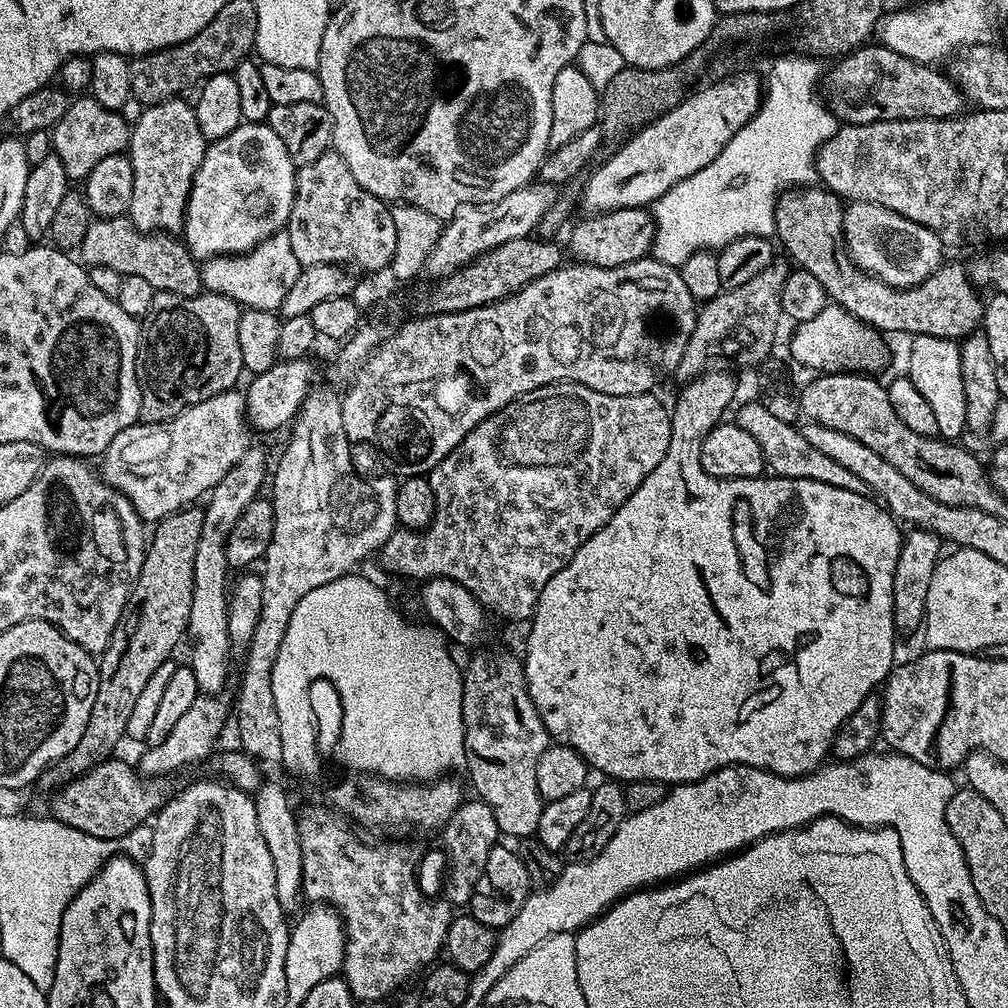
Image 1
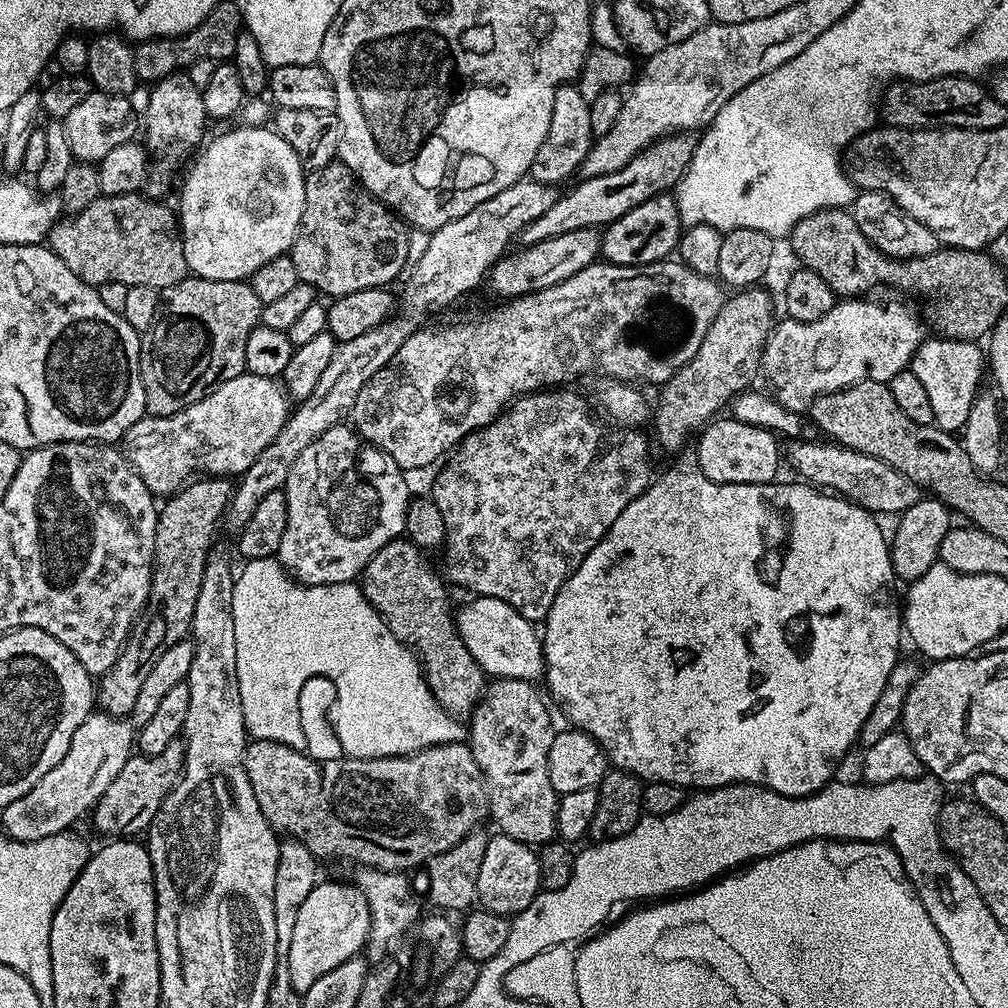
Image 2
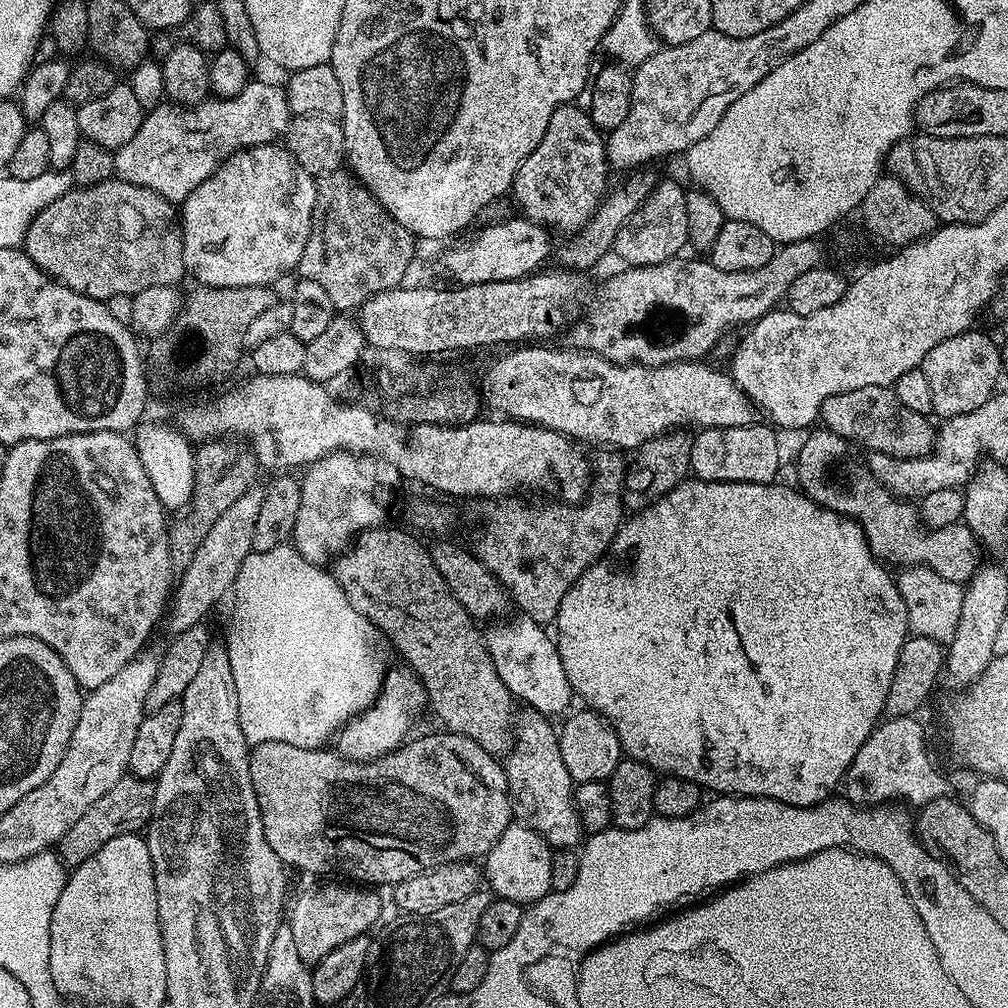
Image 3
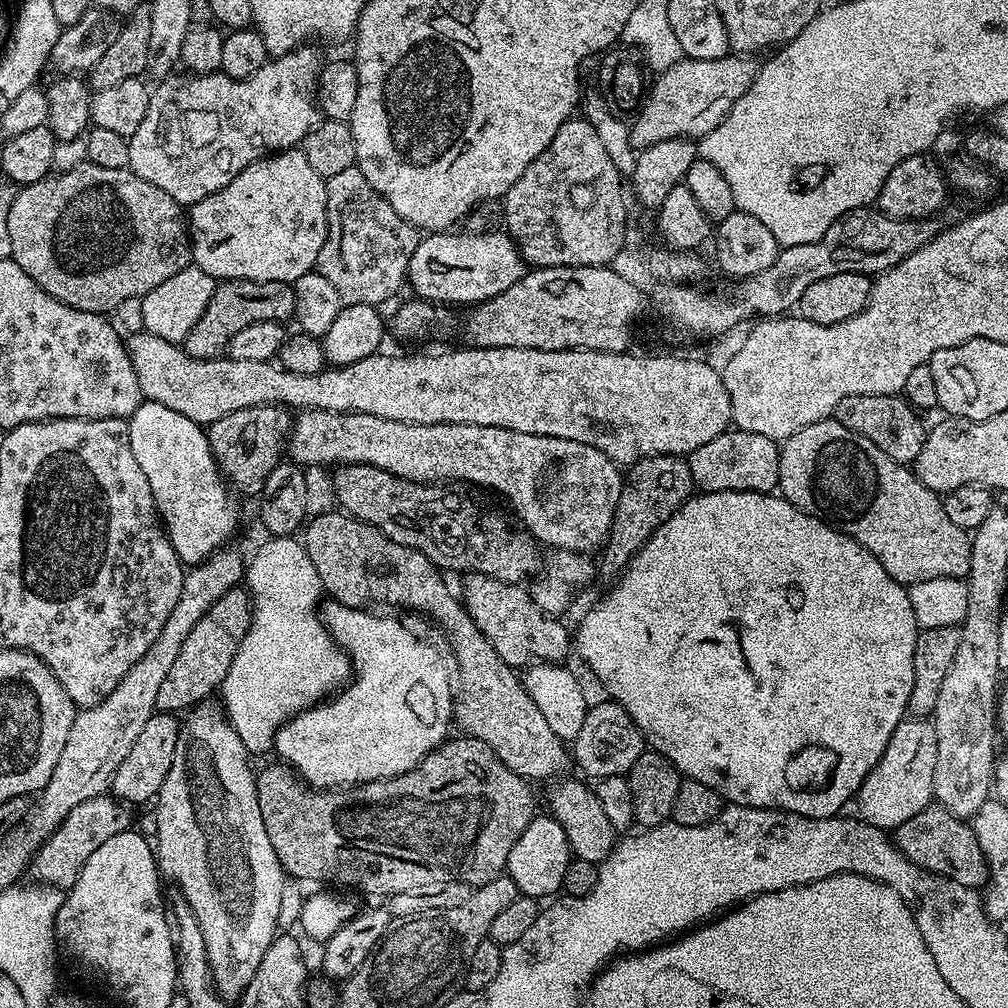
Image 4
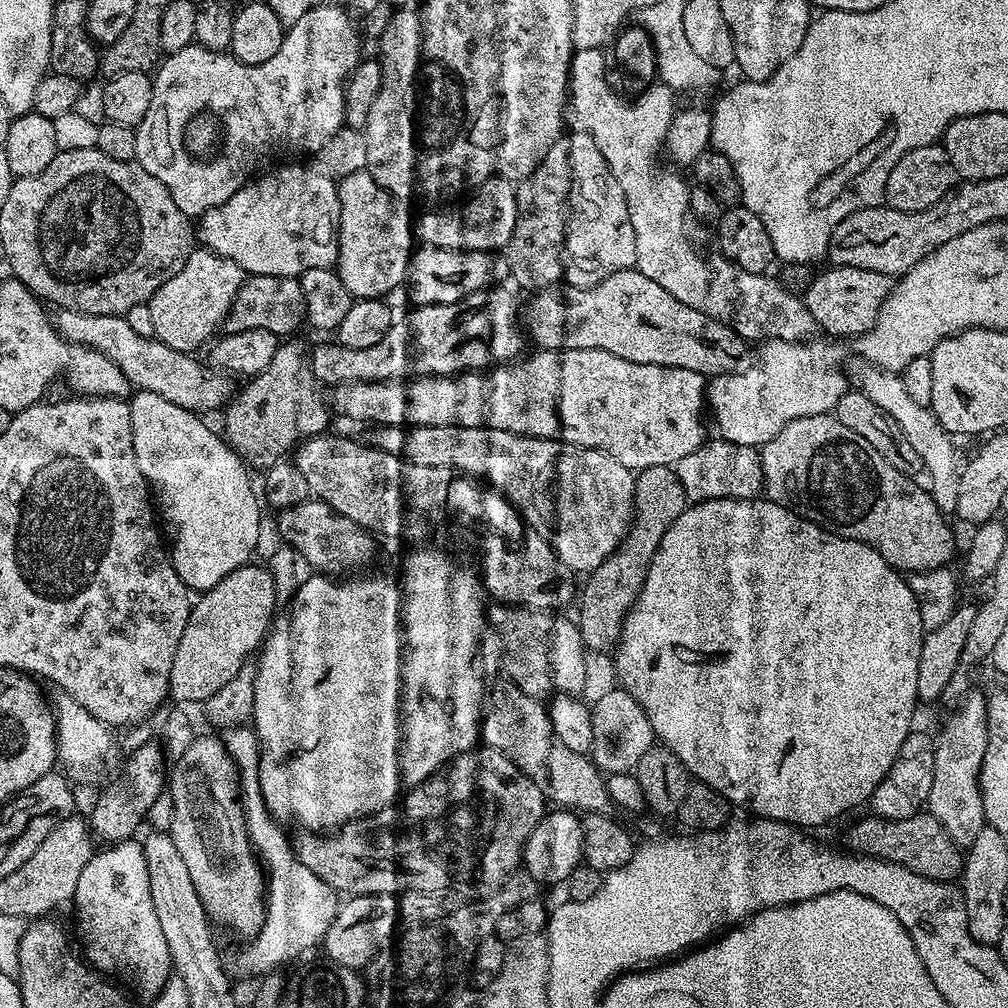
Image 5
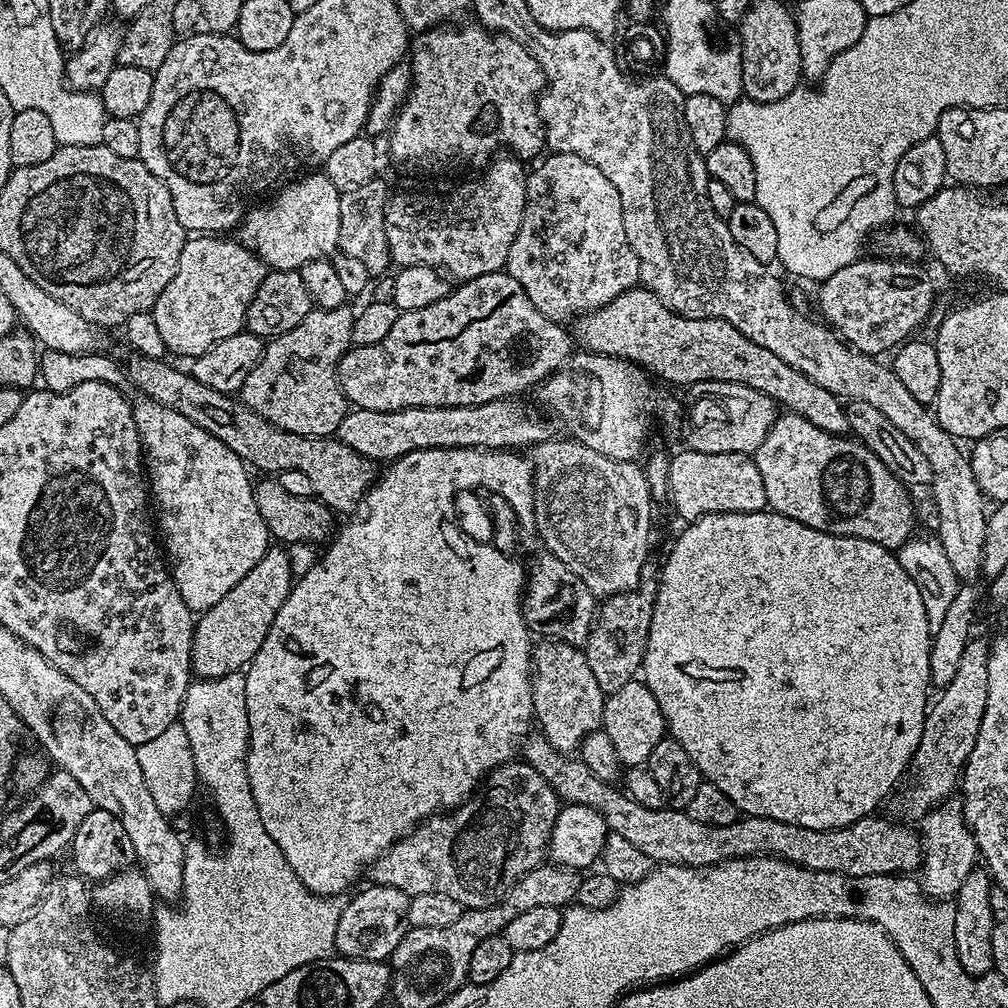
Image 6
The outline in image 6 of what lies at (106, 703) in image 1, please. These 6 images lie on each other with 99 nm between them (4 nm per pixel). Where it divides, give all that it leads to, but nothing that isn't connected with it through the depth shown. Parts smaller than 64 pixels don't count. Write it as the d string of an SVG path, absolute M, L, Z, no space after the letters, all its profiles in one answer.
M345 306L343 308L317 308L313 307L310 314L306 314L306 318L302 318L302 322L298 322L298 326L294 326L294 330L286 330L286 334L281 336L271 337L265 343L264 353L258 362L258 366L254 366L254 370L250 370L250 374L246 374L246 382L241 386L238 396L244 401L246 406L250 406L250 410L254 410L262 418L266 418L266 422L270 422L276 428L286 430L290 434L306 434L307 436L332 436L338 430L338 426L342 422L344 415L350 411L348 399L344 397L342 386L336 377L338 370L338 362L348 352L349 348L353 347L352 342L352 317L353 309Z

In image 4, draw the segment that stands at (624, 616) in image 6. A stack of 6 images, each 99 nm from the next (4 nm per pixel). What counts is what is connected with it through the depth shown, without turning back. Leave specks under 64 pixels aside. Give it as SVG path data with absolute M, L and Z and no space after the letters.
M647 456L627 469L623 481L618 506L614 510L612 530L602 545L600 560L598 556L601 577L619 577L634 554L638 554L638 550L642 550L644 543L656 533L658 526L669 520L694 492L690 466L682 456Z

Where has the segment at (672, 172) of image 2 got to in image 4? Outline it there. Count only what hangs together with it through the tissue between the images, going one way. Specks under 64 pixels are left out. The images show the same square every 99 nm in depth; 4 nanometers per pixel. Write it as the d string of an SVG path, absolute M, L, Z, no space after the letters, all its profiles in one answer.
M460 231L433 232L418 240L417 249L414 250L413 257L410 258L406 280L409 285L412 283L412 288L416 291L413 293L419 299L427 300L437 306L453 306L452 304L475 306L502 294L502 290L510 290L510 286L514 286L514 282L523 278L526 271L524 258L520 254L519 246L513 242L507 231Z

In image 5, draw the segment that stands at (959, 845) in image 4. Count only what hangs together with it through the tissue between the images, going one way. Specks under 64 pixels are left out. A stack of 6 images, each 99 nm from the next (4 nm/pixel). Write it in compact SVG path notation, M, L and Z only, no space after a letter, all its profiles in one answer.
M924 810L901 820L887 820L884 817L867 814L857 824L849 826L848 833L844 836L844 844L843 847L849 853L858 856L876 856L879 860L906 866L906 870L931 880L952 882L964 870L962 849L946 834L944 827Z

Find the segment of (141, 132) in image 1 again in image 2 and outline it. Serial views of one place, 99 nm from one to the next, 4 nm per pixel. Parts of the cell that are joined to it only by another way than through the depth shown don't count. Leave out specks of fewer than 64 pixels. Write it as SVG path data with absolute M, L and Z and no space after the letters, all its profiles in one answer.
M183 71L155 81L151 88L148 105L142 108L142 140L152 159L146 192L149 197L164 198L172 184L172 171L187 158L200 139L201 142L205 139L204 127L210 124L210 118L206 114L201 85L195 84Z

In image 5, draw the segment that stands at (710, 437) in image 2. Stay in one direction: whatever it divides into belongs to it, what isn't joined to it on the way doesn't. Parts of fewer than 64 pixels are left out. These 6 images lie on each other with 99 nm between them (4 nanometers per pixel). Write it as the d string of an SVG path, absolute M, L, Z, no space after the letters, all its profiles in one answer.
M723 438L715 439L705 439L704 444L694 450L694 454L686 454L686 458L674 465L689 501L757 499L764 492L759 451L750 446L738 446Z

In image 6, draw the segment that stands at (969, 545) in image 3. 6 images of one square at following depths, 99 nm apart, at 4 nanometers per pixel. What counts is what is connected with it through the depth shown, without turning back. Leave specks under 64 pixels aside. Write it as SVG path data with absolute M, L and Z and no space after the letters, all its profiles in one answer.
M780 414L770 426L766 438L762 438L762 446L758 446L754 459L758 474L762 474L762 486L766 486L768 508L786 518L794 518L814 530L835 536L866 538L893 550L913 539L917 531L916 508L908 493L911 491L866 445L855 438L822 430L801 416Z

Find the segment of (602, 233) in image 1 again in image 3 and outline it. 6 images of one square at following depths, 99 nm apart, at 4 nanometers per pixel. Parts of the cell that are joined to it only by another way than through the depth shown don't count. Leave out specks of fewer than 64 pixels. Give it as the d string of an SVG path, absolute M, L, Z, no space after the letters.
M661 179L643 206L618 230L612 252L630 268L645 268L664 264L681 255L684 244L689 243L686 198L688 192L676 180Z

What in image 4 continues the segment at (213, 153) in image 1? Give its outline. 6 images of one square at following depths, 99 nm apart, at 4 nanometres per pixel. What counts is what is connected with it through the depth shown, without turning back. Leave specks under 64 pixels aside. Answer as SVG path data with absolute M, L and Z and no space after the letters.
M299 147L274 152L246 166L222 190L202 198L190 208L191 263L205 277L217 282L253 280L293 285L302 274L313 271L319 250L327 240L327 186L325 177L310 166Z

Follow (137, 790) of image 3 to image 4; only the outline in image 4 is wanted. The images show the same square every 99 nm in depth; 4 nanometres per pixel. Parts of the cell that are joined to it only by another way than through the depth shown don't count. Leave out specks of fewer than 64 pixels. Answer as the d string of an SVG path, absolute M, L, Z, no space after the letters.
M111 795L95 796L82 806L74 806L70 814L50 834L44 845L36 851L32 857L30 872L33 872L35 879L42 884L50 884L54 888L67 890L74 886L82 866L86 866L86 858L102 846L102 842L114 838L114 834L122 834L133 827L132 816L129 805L113 798Z

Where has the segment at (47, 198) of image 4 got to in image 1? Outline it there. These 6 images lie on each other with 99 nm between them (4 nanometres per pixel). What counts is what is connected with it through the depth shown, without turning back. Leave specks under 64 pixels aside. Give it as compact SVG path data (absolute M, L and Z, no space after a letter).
M127 215L93 219L92 225L86 230L86 238L82 238L78 256L85 265L110 266L110 270L118 270L120 276L143 278L146 282L150 282L150 286L154 286L157 292L169 292L179 296L198 296L202 291L201 265L196 257L189 252L187 244L172 234L138 230L132 225L132 221L128 219Z

